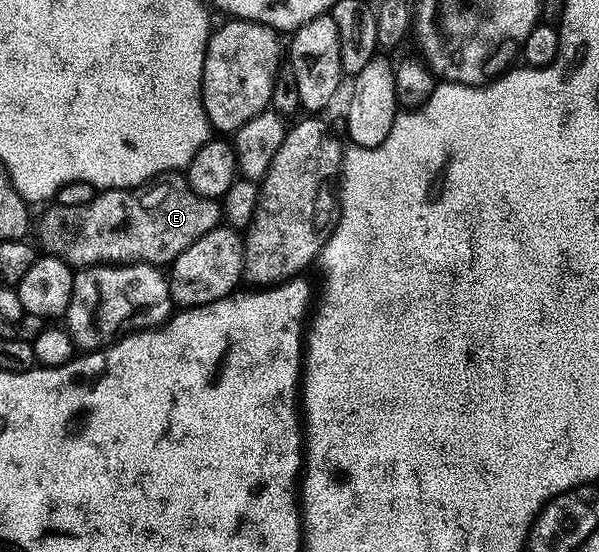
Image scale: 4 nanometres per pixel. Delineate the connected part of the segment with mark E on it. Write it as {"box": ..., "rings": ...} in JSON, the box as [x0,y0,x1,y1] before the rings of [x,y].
{"box":[36,174,224,269],"rings":[[[163,174],[139,187],[136,188],[108,188],[99,191],[95,195],[92,202],[88,202],[84,206],[64,206],[58,204],[57,206],[50,206],[46,213],[42,216],[42,225],[37,225],[36,236],[42,239],[42,244],[47,253],[51,256],[60,256],[67,264],[73,266],[75,269],[88,268],[92,264],[152,264],[155,266],[169,266],[174,263],[174,260],[180,254],[184,254],[184,250],[188,250],[188,246],[192,246],[192,242],[196,242],[196,238],[204,238],[204,234],[208,234],[208,230],[219,227],[224,220],[224,211],[221,203],[218,200],[213,200],[207,196],[201,196],[192,190],[192,186],[186,181],[185,175],[182,174]]]}

